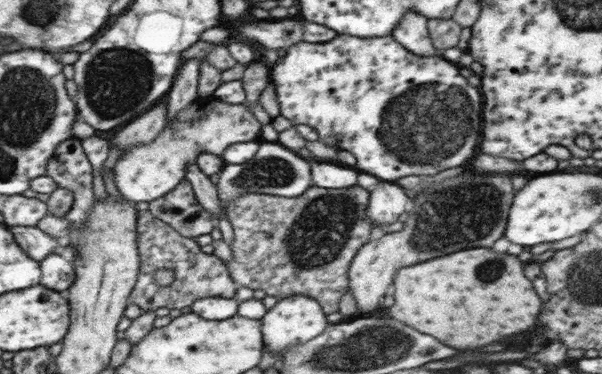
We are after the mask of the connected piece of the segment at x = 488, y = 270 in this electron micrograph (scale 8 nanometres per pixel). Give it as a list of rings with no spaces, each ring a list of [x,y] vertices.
[[[488,248],[460,250],[444,258],[432,258],[428,262],[408,266],[400,270],[400,274],[396,274],[396,286],[392,288],[394,304],[388,308],[388,317],[408,322],[408,326],[420,330],[422,334],[432,334],[434,338],[440,338],[440,342],[456,350],[486,346],[490,342],[532,330],[536,316],[544,306],[544,298],[540,298],[536,282],[528,278],[528,262],[520,262],[516,254],[496,254],[496,250]]]

